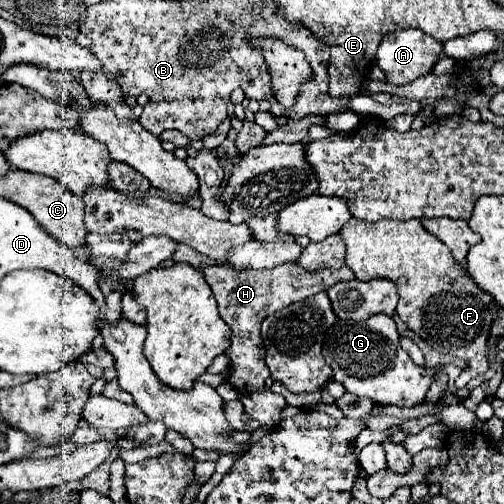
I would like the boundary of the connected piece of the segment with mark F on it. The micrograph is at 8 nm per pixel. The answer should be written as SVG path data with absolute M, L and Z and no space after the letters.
M352 217L340 229L340 235L346 243L346 267L352 269L356 279L370 281L384 277L398 287L398 317L408 329L418 333L432 349L464 359L470 367L470 377L490 369L484 351L494 321L494 311L490 309L492 297L468 279L468 273L452 259L450 249L438 237L432 237L420 219L380 219L372 223Z

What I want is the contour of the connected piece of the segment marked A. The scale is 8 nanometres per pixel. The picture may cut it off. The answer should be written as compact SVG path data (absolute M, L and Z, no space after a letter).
M402 29L402 31L390 33L388 37L384 37L384 41L380 43L378 53L376 53L376 63L386 73L386 83L406 85L406 83L412 83L418 77L428 75L442 53L444 53L444 45L440 41L436 41L434 37L426 35L424 31Z

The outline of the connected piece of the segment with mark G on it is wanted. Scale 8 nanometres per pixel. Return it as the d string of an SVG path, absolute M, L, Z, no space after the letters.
M372 315L358 323L336 321L328 329L322 353L326 363L332 367L334 379L346 387L346 391L358 397L370 397L374 403L414 407L424 401L424 395L432 383L434 371L412 363L408 353L400 347L400 335L396 323L388 315Z

